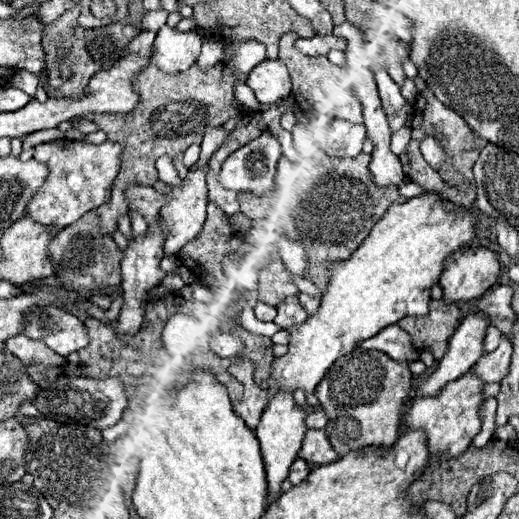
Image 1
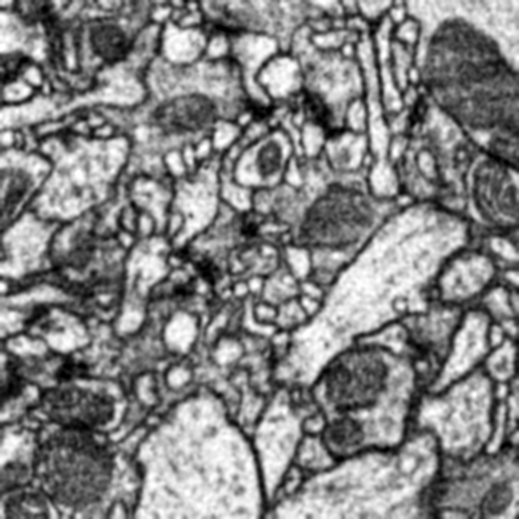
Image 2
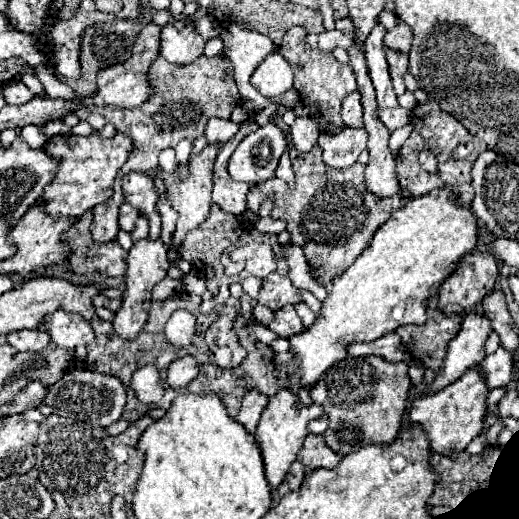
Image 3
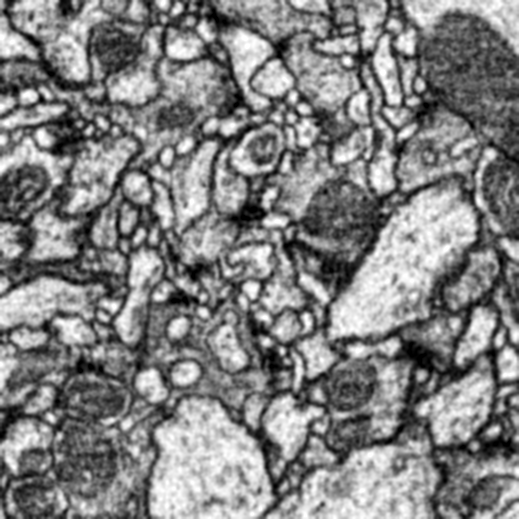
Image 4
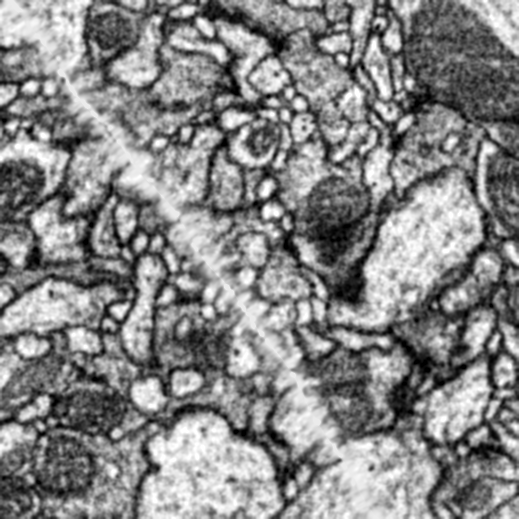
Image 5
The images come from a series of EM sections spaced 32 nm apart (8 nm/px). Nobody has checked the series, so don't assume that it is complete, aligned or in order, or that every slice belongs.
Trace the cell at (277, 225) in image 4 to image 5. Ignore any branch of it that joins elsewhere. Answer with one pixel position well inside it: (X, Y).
(271, 212)

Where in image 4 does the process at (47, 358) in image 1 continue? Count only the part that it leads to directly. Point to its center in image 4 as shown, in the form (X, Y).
(28, 339)

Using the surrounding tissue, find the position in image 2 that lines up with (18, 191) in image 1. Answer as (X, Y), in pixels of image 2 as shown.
(18, 186)

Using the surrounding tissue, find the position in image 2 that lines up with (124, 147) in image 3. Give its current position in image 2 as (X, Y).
(127, 147)

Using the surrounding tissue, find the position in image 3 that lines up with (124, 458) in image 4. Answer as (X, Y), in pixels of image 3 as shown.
(112, 461)

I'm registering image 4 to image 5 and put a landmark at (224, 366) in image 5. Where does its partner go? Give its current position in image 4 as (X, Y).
(220, 362)

